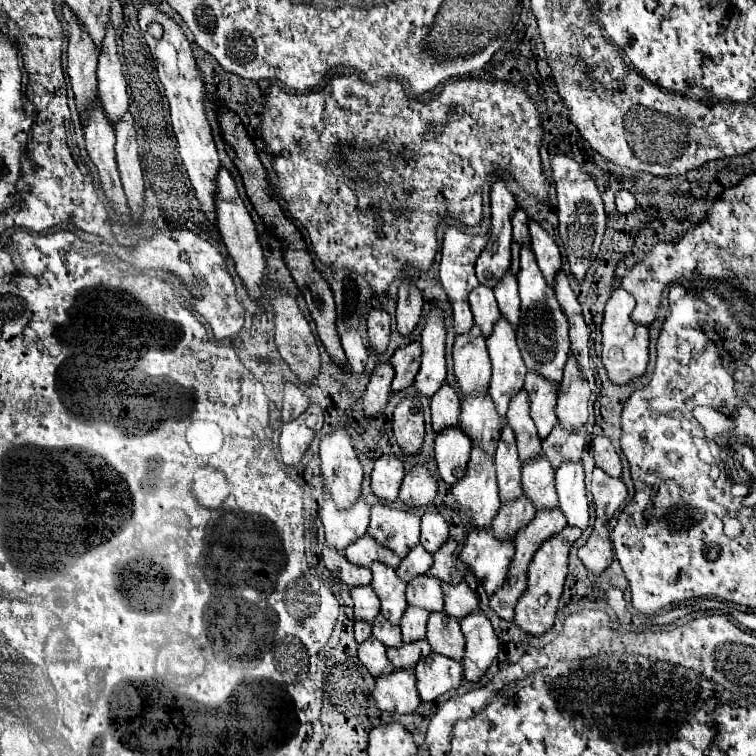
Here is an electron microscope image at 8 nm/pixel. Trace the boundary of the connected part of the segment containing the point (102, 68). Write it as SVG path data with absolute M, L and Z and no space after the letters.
M111 22L107 24L107 34L103 38L99 52L97 80L99 80L99 98L103 100L103 108L107 108L107 116L111 116L111 120L115 122L115 116L121 116L129 108L129 94L127 94L127 84L123 78L117 44L115 44L115 30Z

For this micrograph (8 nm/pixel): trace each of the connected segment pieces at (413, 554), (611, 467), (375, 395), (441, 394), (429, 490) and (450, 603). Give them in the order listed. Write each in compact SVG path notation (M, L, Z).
M417 544L415 548L411 548L411 552L401 560L397 572L399 576L409 582L411 578L419 576L419 574L425 574L429 570L429 566L433 564L433 554L427 552L421 544Z
M597 436L593 440L593 452L595 452L595 462L599 468L609 472L609 476L615 476L615 478L621 476L621 458L619 458L617 448L613 446L611 438Z
M381 362L375 366L375 370L369 378L369 384L367 384L367 392L363 396L365 416L381 416L383 414L393 378L395 378L395 370L393 370L391 362Z
M445 380L431 398L433 430L439 432L451 424L459 424L459 394Z
M423 464L415 466L411 472L405 474L399 490L399 498L407 506L431 504L435 494L437 494L437 480L431 476L431 472Z
M443 582L443 594L445 594L445 612L449 616L463 618L467 616L467 612L479 610L477 596L475 592L471 592L467 582L459 582L459 584Z

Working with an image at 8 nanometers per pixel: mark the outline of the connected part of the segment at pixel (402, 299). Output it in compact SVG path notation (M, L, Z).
M405 278L399 286L397 294L397 330L403 336L409 336L419 318L421 318L421 306L423 306L423 296L413 284L413 280Z

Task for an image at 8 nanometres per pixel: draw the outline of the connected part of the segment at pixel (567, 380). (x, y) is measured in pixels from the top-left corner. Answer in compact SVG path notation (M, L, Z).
M569 352L557 400L557 418L565 428L581 428L587 422L589 394L589 382L581 372L575 354Z

